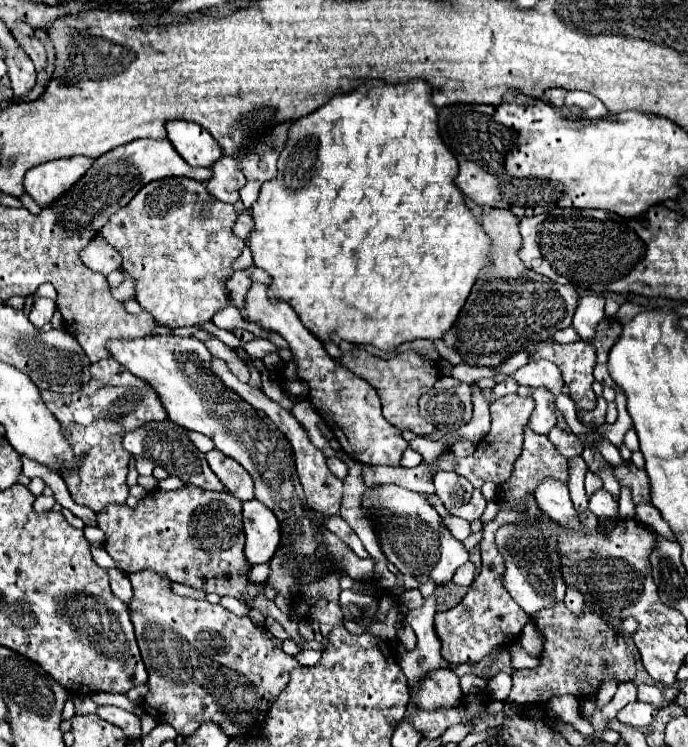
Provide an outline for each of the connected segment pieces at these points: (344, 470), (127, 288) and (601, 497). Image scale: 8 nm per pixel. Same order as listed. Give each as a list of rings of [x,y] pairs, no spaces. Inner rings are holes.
[[[327,458],[327,464],[329,464],[329,470],[331,470],[333,474],[337,474],[337,478],[341,478],[341,480],[349,474],[347,464],[345,464],[343,460],[339,460],[339,458]]]
[[[125,276],[125,280],[111,288],[111,294],[117,298],[117,300],[129,300],[129,298],[135,298],[135,282],[131,276]]]
[[[601,488],[589,498],[589,510],[601,520],[607,520],[607,518],[615,520],[619,516],[619,502],[613,498],[611,492]]]

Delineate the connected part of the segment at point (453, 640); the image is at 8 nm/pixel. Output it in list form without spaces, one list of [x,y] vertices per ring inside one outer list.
[[[527,496],[525,510],[521,510],[519,506],[503,508],[495,516],[495,520],[491,520],[483,526],[483,540],[481,540],[483,568],[479,572],[479,578],[473,580],[473,584],[469,586],[469,592],[455,608],[451,608],[447,612],[437,612],[437,616],[435,616],[435,630],[437,630],[437,636],[443,646],[441,656],[451,664],[463,664],[463,662],[477,664],[477,662],[481,662],[495,648],[505,646],[505,644],[513,644],[519,638],[523,626],[529,622],[529,616],[525,612],[521,612],[521,608],[511,600],[509,592],[503,586],[505,558],[501,556],[501,552],[495,544],[495,532],[505,524],[517,524],[519,516],[521,516],[521,520],[531,520],[531,516],[537,516],[537,518],[543,516],[543,512],[537,506],[537,502],[533,500],[533,496]]]

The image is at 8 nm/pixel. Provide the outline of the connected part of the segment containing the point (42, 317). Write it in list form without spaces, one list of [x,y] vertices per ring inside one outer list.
[[[39,298],[35,304],[33,304],[33,310],[29,314],[29,320],[35,324],[35,328],[41,328],[43,324],[51,322],[53,314],[55,314],[55,302],[49,300],[49,298]]]

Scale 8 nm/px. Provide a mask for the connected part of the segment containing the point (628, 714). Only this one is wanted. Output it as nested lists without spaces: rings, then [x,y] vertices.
[[[629,702],[619,714],[617,718],[623,722],[623,724],[629,724],[629,726],[635,726],[635,728],[645,728],[651,724],[651,718],[655,718],[659,712],[659,708],[655,708],[653,704],[645,704],[645,702]]]

